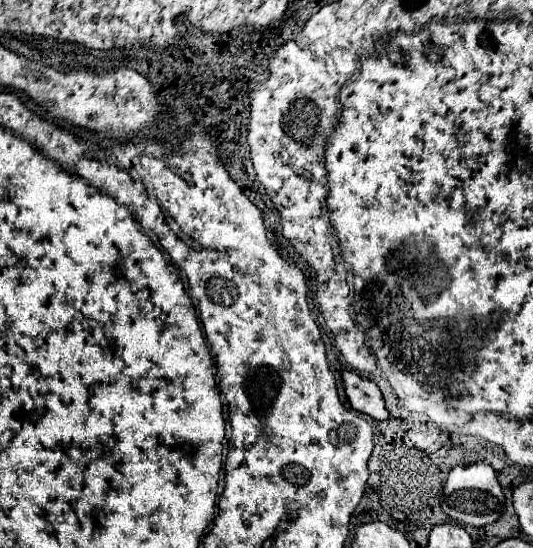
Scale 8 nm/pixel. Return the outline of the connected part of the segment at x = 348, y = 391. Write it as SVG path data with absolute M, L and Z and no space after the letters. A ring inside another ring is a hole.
M343 371L343 385L345 395L355 411L365 413L377 421L389 419L389 411L385 409L385 401L377 383L357 375L355 371Z

